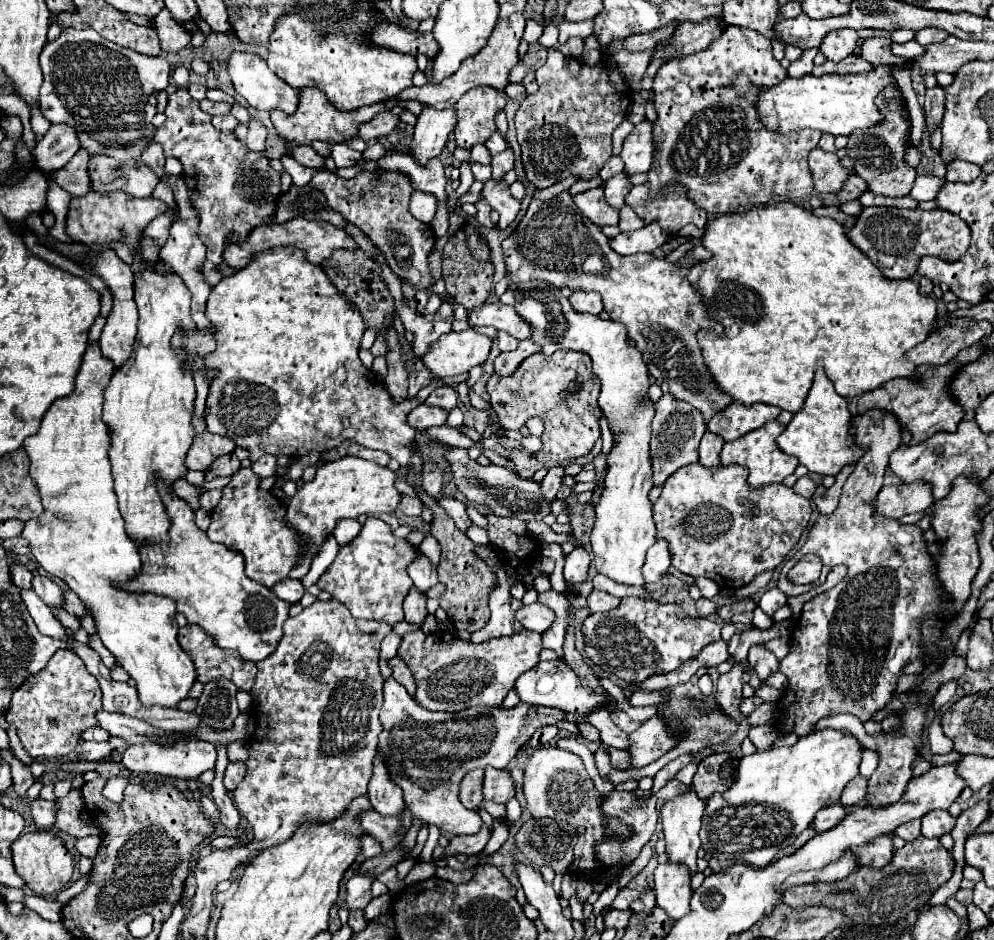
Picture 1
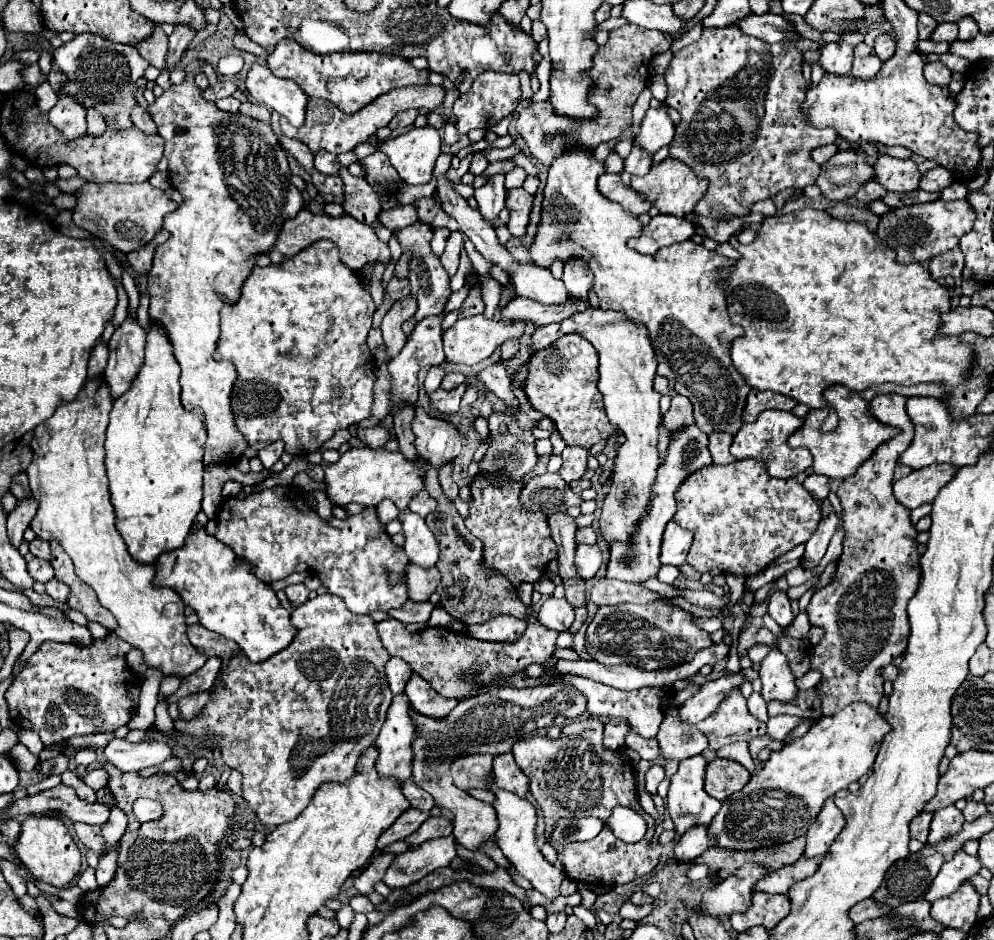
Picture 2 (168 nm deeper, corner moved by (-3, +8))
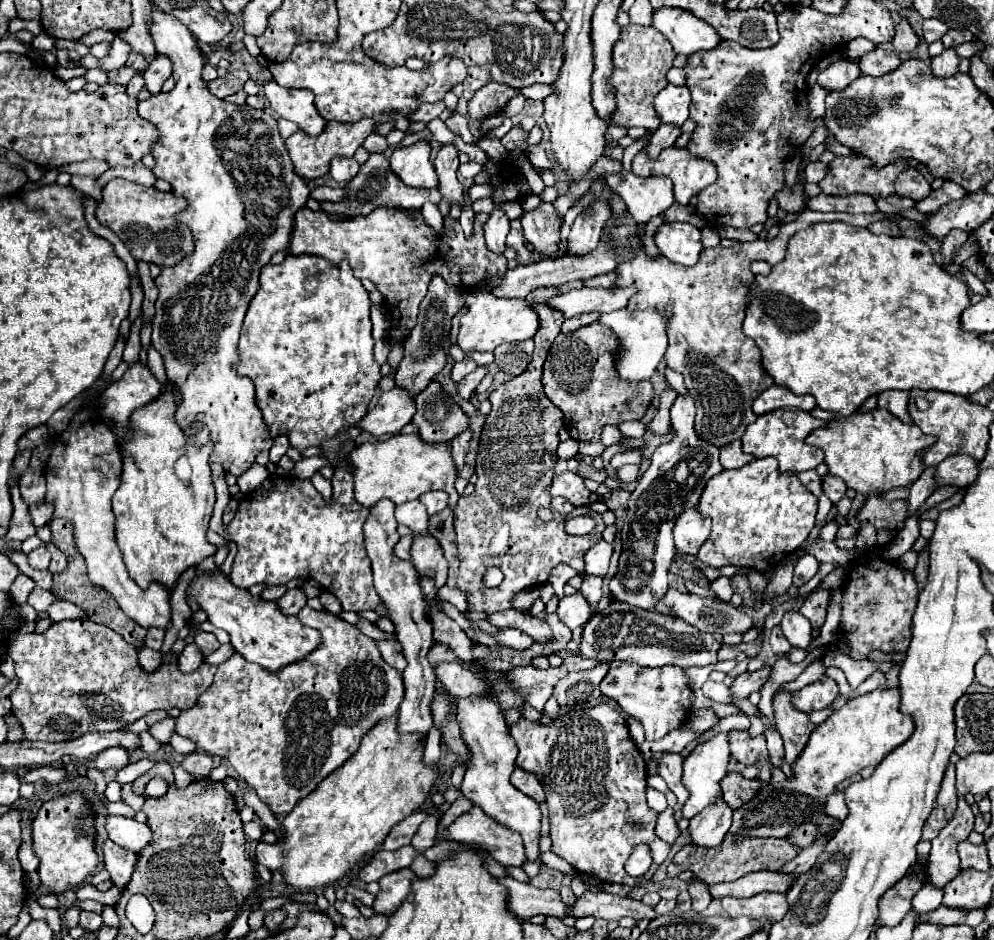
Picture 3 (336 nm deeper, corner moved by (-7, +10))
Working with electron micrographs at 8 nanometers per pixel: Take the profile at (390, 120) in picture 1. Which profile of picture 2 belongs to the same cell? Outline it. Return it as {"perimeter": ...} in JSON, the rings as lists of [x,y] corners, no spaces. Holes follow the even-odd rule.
{"perimeter":[[[404,110],[404,112],[398,112],[392,120],[390,120],[390,124],[388,124],[388,128],[390,130],[396,130],[396,128],[406,128],[406,126],[412,126],[414,124],[414,120],[416,120],[416,116],[418,116],[418,110]]]}

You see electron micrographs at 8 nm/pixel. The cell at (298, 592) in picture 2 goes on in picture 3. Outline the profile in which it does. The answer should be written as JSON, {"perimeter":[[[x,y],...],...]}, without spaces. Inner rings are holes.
{"perimeter":[[[300,588],[288,590],[288,592],[278,600],[278,606],[280,606],[280,610],[282,610],[286,616],[296,616],[304,604],[306,604],[306,596],[304,596],[304,592],[302,592]]]}

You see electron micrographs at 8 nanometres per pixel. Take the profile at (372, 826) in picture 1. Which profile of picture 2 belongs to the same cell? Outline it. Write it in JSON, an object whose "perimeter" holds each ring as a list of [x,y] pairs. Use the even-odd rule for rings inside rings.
{"perimeter":[[[414,808],[404,810],[404,814],[398,816],[398,820],[378,838],[378,850],[384,848],[386,844],[392,844],[396,840],[404,840],[406,836],[410,836],[412,832],[416,832],[420,828],[420,824],[428,818],[428,812],[420,812]]]}

